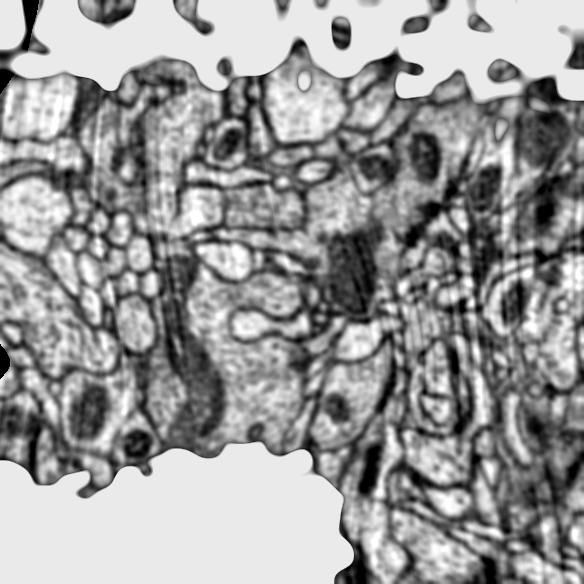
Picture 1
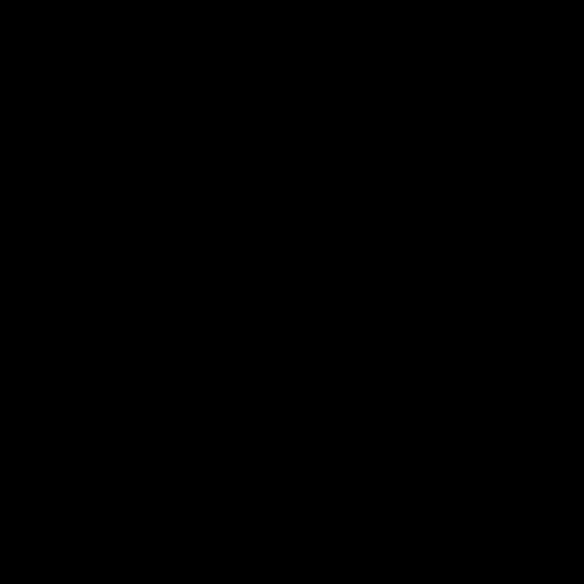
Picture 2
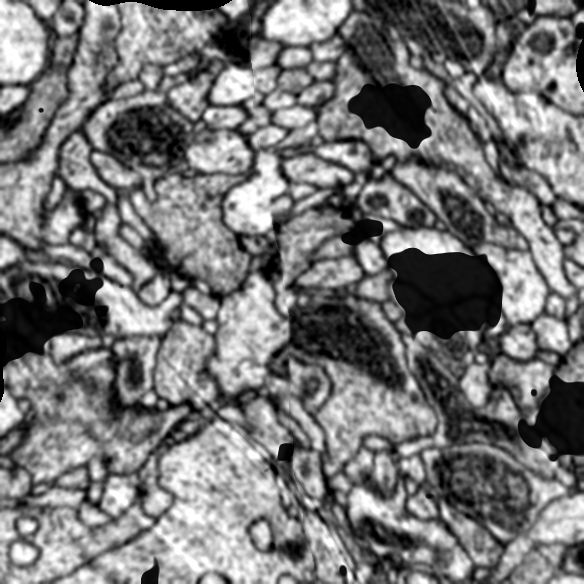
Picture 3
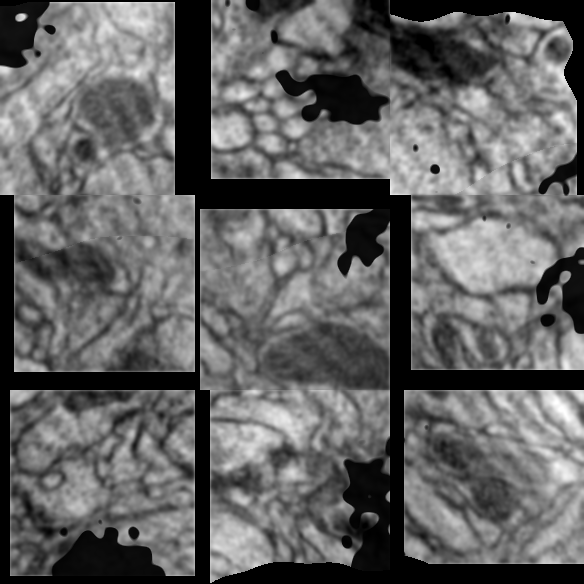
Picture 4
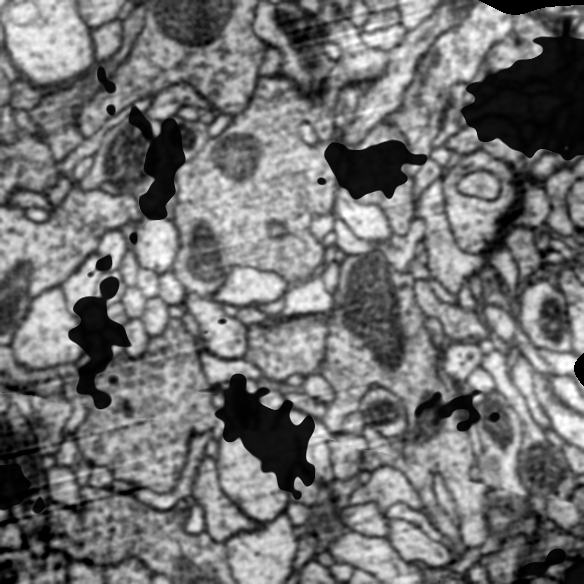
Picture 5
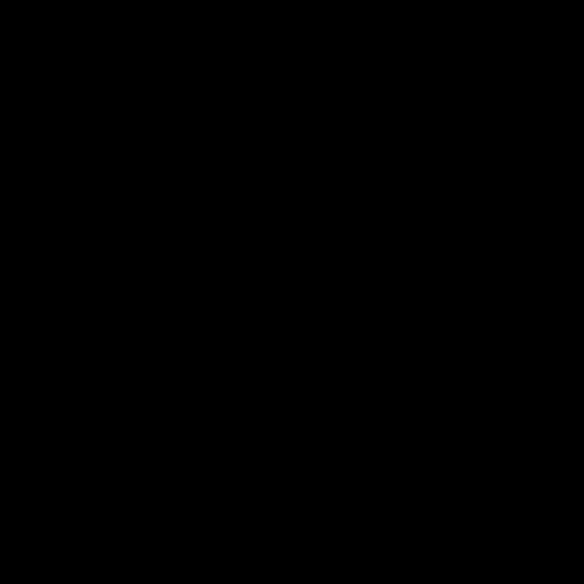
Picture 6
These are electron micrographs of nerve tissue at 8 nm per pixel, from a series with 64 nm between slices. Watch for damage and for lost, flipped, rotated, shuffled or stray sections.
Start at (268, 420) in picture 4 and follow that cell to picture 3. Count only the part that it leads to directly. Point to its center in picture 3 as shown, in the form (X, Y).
(231, 414)

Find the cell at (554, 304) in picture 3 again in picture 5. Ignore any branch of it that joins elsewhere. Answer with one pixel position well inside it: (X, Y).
(307, 548)

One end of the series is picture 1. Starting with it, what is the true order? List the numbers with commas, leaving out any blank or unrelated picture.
1, 5, 4, 3

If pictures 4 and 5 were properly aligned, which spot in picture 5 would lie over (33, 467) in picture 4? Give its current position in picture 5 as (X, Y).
(505, 19)

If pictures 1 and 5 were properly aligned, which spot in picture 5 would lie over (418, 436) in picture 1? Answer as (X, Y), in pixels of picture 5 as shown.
(470, 152)

